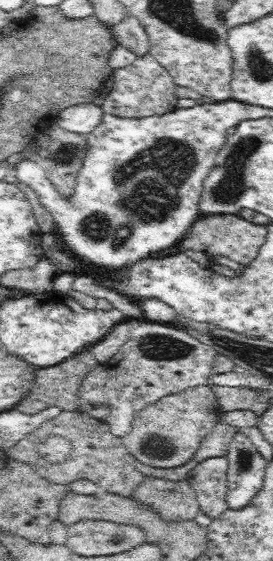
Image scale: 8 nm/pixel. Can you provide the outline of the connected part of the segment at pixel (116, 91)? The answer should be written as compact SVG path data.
M150 53L138 56L138 59L113 71L112 87L104 92L103 111L116 117L138 119L152 115L162 115L174 111L178 105L179 97L176 95L177 83L168 73L168 70L160 65Z

